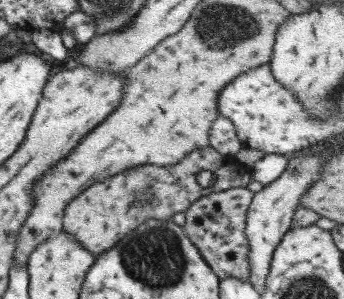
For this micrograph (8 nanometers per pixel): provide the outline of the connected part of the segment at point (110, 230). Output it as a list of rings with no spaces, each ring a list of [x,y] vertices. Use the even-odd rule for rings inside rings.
[[[211,145],[190,152],[177,164],[171,166],[137,166],[103,182],[91,184],[65,208],[63,226],[81,246],[96,258],[113,248],[121,238],[136,226],[149,220],[171,220],[176,212],[185,212],[199,197],[222,190],[243,188],[253,181],[250,166],[237,163],[232,155],[219,154]],[[209,170],[216,176],[215,183],[204,188],[197,182],[197,174]]]

